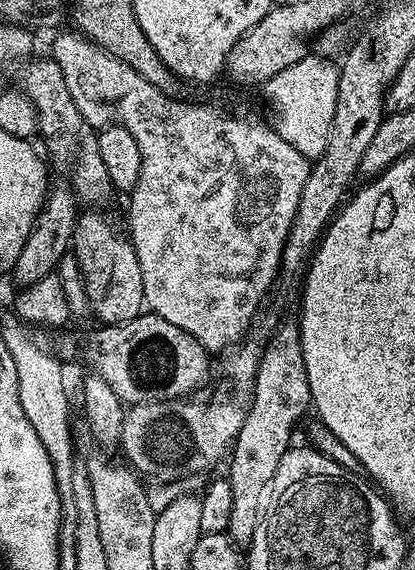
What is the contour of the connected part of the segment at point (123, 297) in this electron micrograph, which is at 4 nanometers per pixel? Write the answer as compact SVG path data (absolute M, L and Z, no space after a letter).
M102 212L79 213L78 222L74 226L72 257L78 261L82 279L86 285L86 295L90 301L90 310L99 318L99 323L123 325L143 313L146 297L144 296L144 280L140 276L140 260L134 251L134 243L110 218L105 218Z

